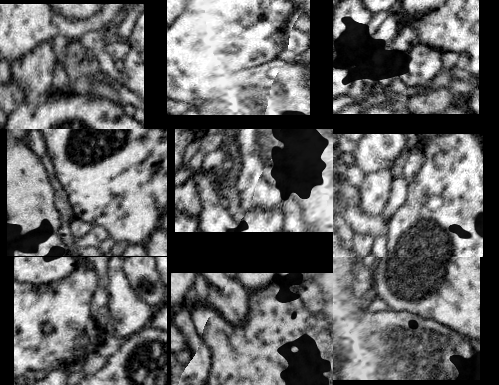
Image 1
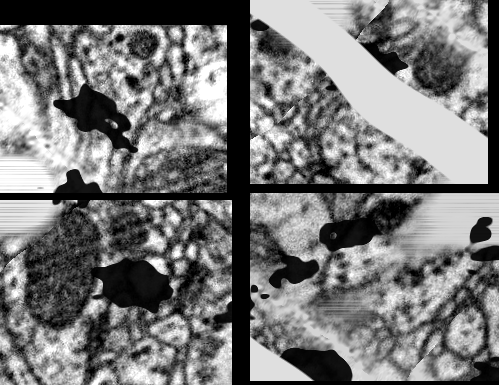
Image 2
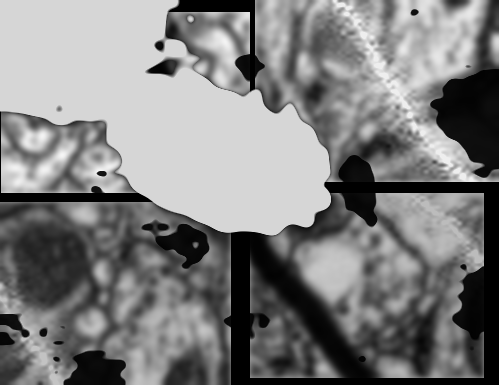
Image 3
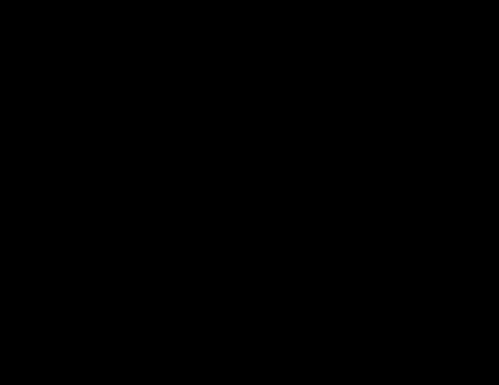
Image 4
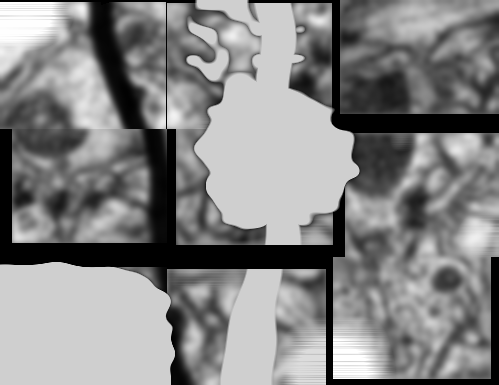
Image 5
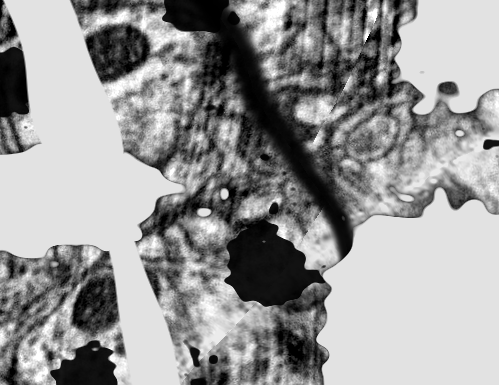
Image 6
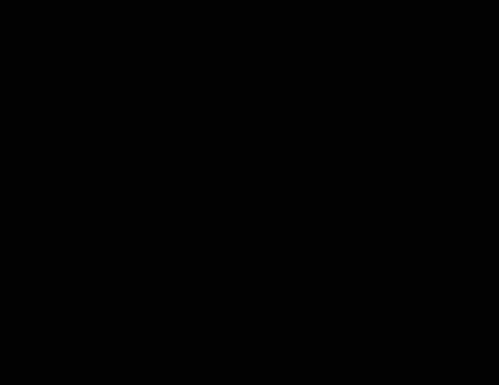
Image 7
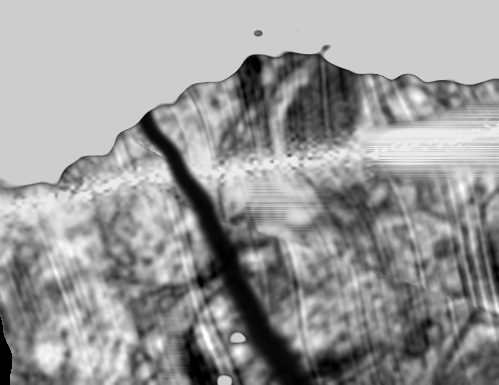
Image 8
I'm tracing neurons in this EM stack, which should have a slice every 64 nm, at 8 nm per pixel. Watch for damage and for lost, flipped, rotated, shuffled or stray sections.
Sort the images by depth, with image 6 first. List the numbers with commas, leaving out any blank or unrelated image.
6, 1, 8, 5, 2, 3

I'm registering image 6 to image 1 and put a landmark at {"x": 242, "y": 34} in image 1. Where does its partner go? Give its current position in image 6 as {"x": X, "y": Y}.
{"x": 257, "y": 13}

